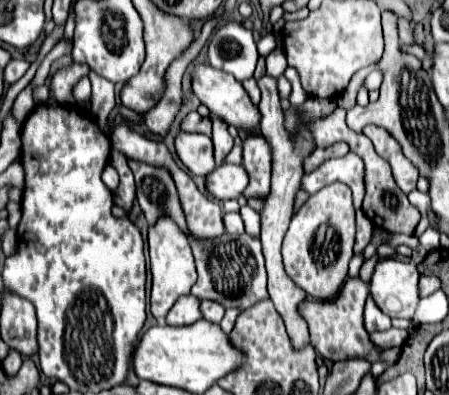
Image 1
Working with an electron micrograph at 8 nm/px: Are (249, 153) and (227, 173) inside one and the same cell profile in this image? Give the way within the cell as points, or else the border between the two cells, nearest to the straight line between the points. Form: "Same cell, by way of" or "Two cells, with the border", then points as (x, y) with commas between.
Two cells, with the border (223, 163), (242, 165), (246, 169), (249, 180), (248, 185), (246, 186), (246, 188), (244, 188), (244, 191), (242, 192), (242, 195)

